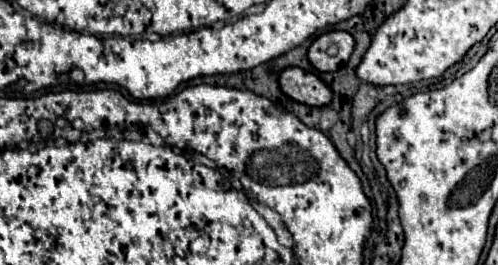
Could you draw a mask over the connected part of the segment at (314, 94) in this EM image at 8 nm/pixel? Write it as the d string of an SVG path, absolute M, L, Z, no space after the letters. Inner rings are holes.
M300 67L284 69L280 73L280 87L294 101L300 101L312 107L324 107L332 99L330 87L326 87L326 83L322 83L318 75L306 73Z

